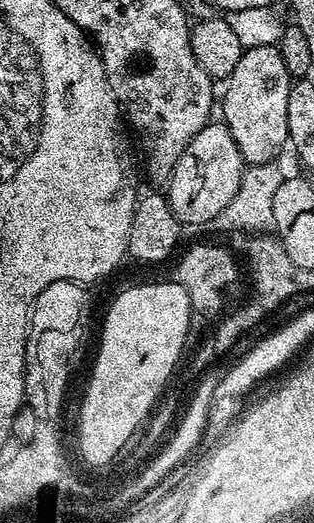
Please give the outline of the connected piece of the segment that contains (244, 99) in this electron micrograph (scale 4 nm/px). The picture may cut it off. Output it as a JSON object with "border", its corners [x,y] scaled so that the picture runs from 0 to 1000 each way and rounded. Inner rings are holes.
{"border":[[[882,86],[774,94],[752,130],[739,130],[729,149],[717,151],[720,182],[701,187],[713,239],[755,268],[774,300],[803,314],[876,308],[924,262],[917,180],[930,145],[908,107],[885,96]]]}

